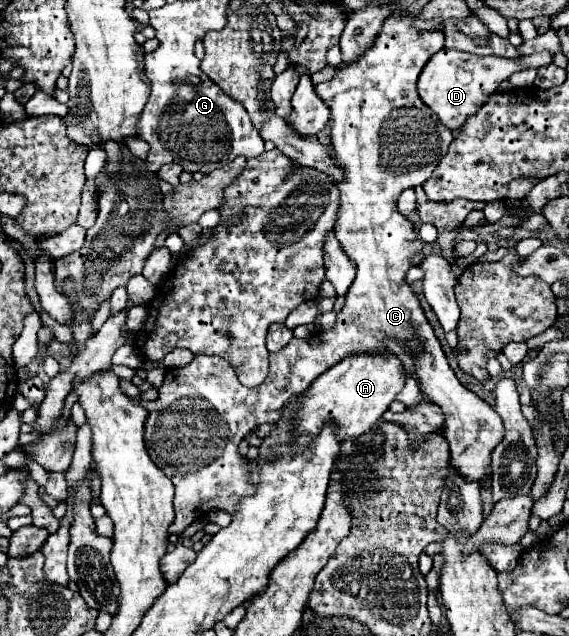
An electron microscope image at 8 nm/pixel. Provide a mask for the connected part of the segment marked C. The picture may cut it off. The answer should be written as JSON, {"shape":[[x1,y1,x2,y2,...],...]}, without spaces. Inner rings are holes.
{"shape":[[387,18,381,34,375,44,353,64,347,64,343,70,335,72,335,78,325,84,317,84,315,92,331,110,331,142,335,152,335,162,345,170,345,180,337,184,341,192,341,206,337,214,335,236,341,242,343,250,357,264,357,276,353,286,347,292,345,306,337,314,337,320,331,330,315,332,315,338,299,340,293,338,281,352,271,354,271,366,267,380,257,388,247,388,237,382,235,370,227,360,219,356,195,356,189,366,169,368,165,372,163,386,159,388,159,398,153,402,143,402,139,398,133,404,147,408,149,416,145,420,145,446,163,474,175,484,175,520,169,526,169,534,183,534,183,530,195,520,203,518,207,512,221,508,229,514,235,514,239,500,255,494,255,486,247,484,247,462,239,458,237,446,245,434,255,430,259,424,275,424,289,404,291,398,303,394,309,384,321,376,331,366,339,364,343,358,355,354,385,354,387,340,397,342,413,360,413,378,419,384,421,394,425,394,433,404,437,404,445,414,443,436,451,448,451,466,467,480,483,484,491,476,491,450,503,440,505,428,501,416,479,396,469,392,451,370,437,336,433,334,431,324,427,322,417,294,405,280,405,274,411,266,419,266,425,258,423,240,419,238,411,220,399,214,395,202,405,188,421,186,435,170,439,160,447,154,447,148,453,140,451,130,447,130,431,112,429,106,417,96,417,78,427,64,427,58,443,48,441,32,417,32,411,22,415,18]]}

